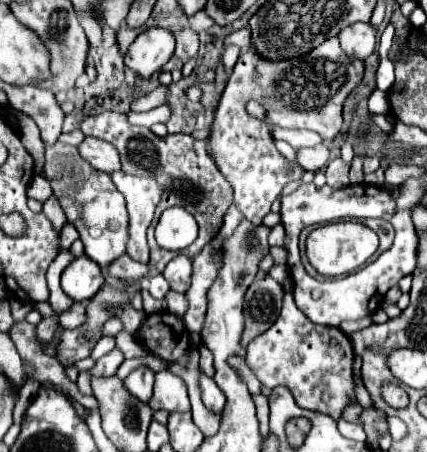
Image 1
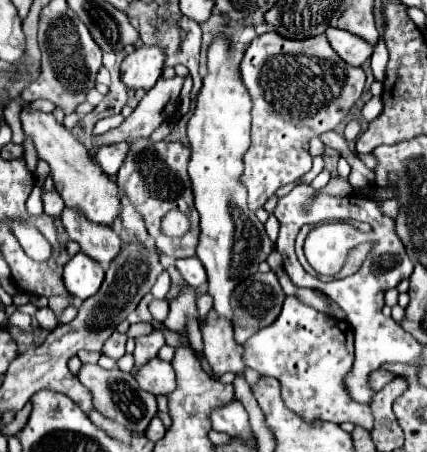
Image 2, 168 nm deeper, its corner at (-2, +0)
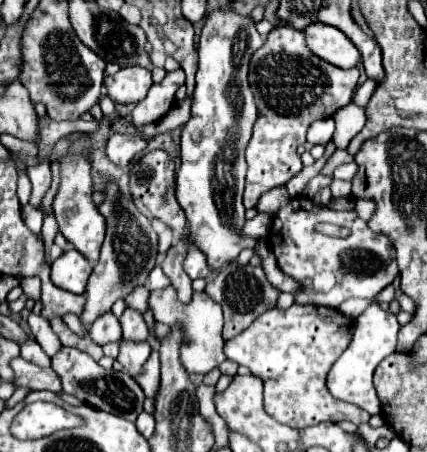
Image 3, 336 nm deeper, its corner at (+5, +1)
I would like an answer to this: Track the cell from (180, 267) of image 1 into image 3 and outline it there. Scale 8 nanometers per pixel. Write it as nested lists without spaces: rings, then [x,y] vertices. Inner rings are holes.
[[[190,247],[188,255],[184,259],[184,269],[186,269],[186,273],[188,273],[190,279],[198,279],[198,277],[206,279],[208,273],[210,273],[208,271],[208,265],[206,265],[204,253],[200,253],[196,247]]]

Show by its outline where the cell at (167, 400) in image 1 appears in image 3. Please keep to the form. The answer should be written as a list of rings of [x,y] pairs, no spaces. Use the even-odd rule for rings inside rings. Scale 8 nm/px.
[[[124,341],[120,345],[120,355],[118,361],[124,365],[124,371],[130,377],[136,377],[144,371],[144,363],[150,357],[150,345],[146,341],[142,343],[134,343],[134,341]]]

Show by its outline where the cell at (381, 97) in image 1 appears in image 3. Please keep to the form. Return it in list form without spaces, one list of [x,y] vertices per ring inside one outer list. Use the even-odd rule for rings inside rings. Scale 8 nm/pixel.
[[[348,103],[346,107],[334,113],[334,121],[336,121],[336,131],[332,141],[338,149],[346,149],[350,139],[362,131],[366,123],[366,109],[356,103]]]

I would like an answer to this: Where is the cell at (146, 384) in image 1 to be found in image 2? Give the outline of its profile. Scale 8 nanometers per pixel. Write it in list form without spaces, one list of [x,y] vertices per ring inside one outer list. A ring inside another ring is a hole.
[[[153,332],[153,334],[149,334],[149,336],[139,336],[139,338],[135,338],[135,352],[133,352],[133,356],[135,356],[135,368],[133,368],[133,374],[135,374],[135,370],[137,370],[139,366],[143,366],[143,364],[149,362],[151,358],[155,358],[157,352],[159,352],[159,348],[161,348],[163,344],[165,344],[165,338],[163,338],[161,332]]]

